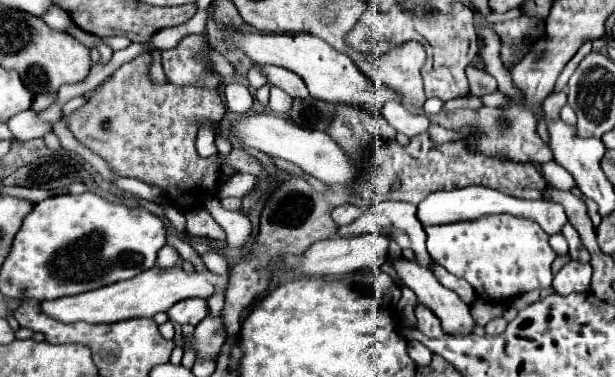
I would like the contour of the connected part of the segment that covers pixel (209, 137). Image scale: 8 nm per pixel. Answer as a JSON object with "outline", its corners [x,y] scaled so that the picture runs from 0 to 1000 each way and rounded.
{"outline":[[[335,342],[322,347],[322,374],[319,374],[319,395],[325,416],[345,416],[354,411],[351,379],[348,379],[348,353],[335,353]]]}

